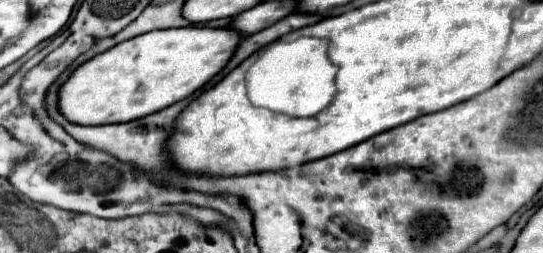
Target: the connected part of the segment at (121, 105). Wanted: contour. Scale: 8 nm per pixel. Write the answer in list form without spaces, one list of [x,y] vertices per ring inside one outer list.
[[[182,27],[138,35],[84,61],[72,71],[58,91],[58,109],[70,123],[86,125],[142,119],[142,115],[186,99],[208,83],[230,61],[240,41],[242,35],[232,29],[208,27]]]

